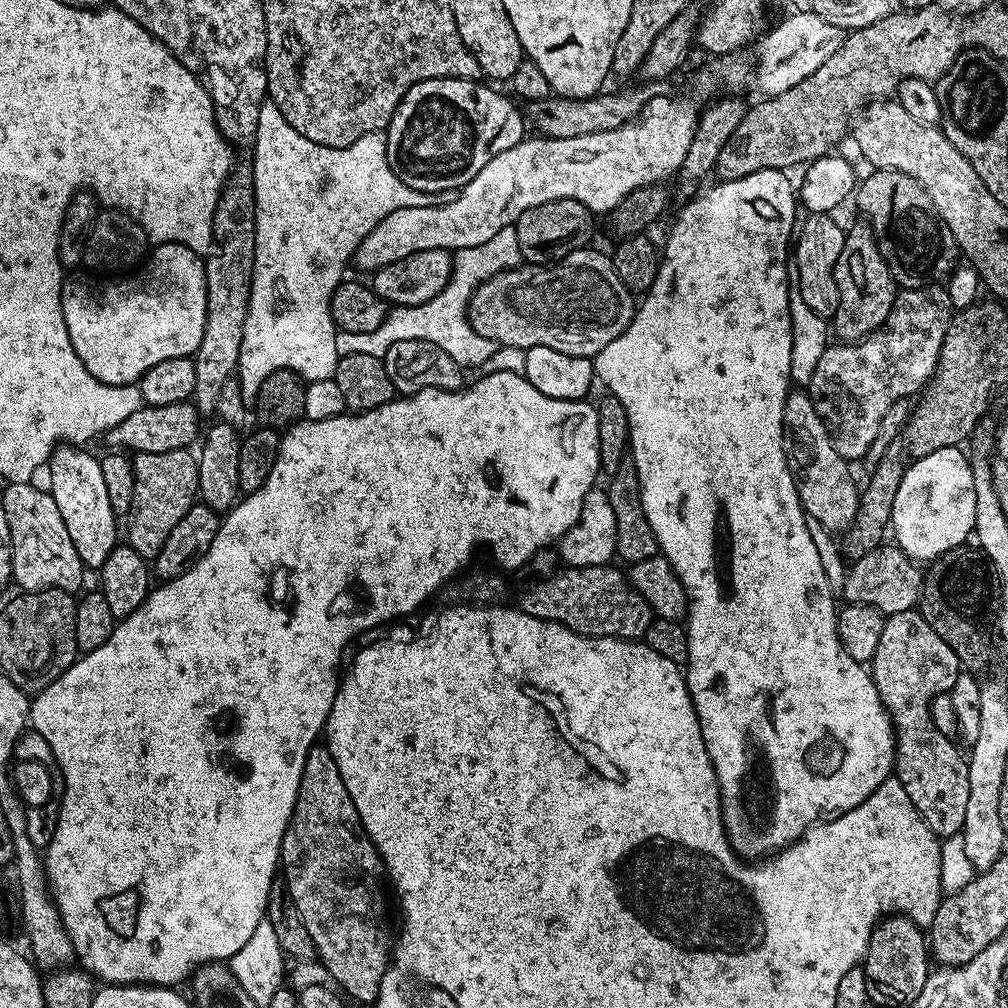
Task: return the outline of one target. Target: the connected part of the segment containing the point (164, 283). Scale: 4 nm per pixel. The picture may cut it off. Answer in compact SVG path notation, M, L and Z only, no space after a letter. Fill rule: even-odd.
M156 244L139 270L121 275L119 278L92 279L96 280L72 280L69 284L67 281L60 294L60 309L66 318L66 330L70 334L70 342L74 346L78 358L82 358L86 370L90 370L90 374L94 374L94 378L107 384L136 384L146 374L146 370L150 370L150 366L158 366L158 362L166 362L166 358L195 357L206 326L206 274L201 253L190 250L184 244Z

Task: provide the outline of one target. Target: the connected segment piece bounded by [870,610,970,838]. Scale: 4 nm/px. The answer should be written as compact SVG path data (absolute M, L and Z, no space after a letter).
M919 611L894 612L885 619L884 629L878 638L878 650L874 650L870 661L870 675L896 734L894 776L906 786L906 794L910 794L910 802L914 802L926 826L930 826L930 830L941 838L963 833L966 802L970 798L970 774L965 753L956 749L956 740L935 728L931 702L936 695L951 693L961 671L962 665L954 650L950 650L946 641L920 617Z

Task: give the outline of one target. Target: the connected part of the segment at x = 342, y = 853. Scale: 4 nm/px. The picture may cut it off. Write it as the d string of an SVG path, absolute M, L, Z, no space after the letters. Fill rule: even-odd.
M314 746L306 754L306 766L302 766L302 778L298 782L298 798L282 838L279 867L290 898L294 898L294 906L298 906L302 922L306 922L318 960L324 964L335 987L345 997L353 996L364 1006L372 1005L390 963L390 944L388 948L384 896L374 881L363 880L363 876L381 875L382 861L376 843L366 834L362 818L358 818L358 810L354 810L342 774L338 774L338 762L334 762L327 747Z

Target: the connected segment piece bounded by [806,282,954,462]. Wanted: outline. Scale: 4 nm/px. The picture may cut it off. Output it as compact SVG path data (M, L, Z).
M933 282L925 288L905 288L897 291L896 302L892 305L892 313L886 318L882 327L855 342L832 342L818 361L814 369L814 378L806 385L806 391L814 402L814 410L822 418L830 438L834 442L834 450L842 454L849 462L860 462L866 450L870 450L870 442L878 438L878 426L882 426L882 418L886 418L886 410L894 406L894 402L908 400L911 392L923 389L936 373L936 363L942 350L942 342L946 338L948 323L952 320L954 309L948 297L947 287Z

